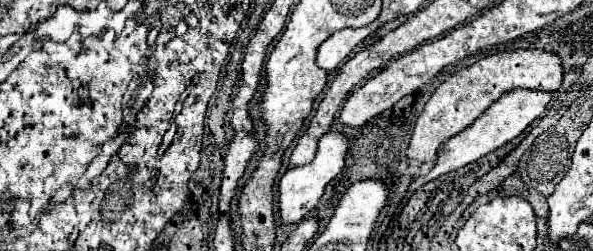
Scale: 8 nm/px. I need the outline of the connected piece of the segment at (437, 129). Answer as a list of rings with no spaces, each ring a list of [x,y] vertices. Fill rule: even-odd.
[[[516,49],[516,51],[504,51],[496,55],[488,55],[480,61],[476,61],[472,67],[466,67],[462,73],[454,73],[448,81],[444,81],[430,101],[426,103],[422,115],[416,121],[414,135],[408,147],[408,157],[420,163],[436,161],[436,153],[442,143],[446,143],[450,137],[472,125],[486,107],[492,105],[494,99],[502,97],[506,91],[512,91],[516,87],[524,89],[540,89],[540,91],[556,91],[562,85],[562,61],[556,53],[544,51],[544,49]]]

